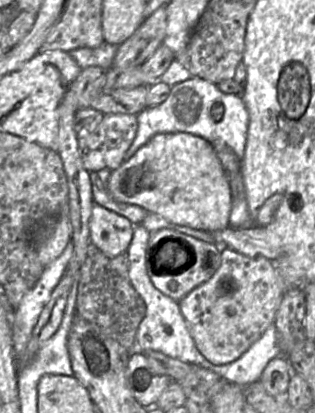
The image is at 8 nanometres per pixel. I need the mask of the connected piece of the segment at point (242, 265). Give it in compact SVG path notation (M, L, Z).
M222 247L221 265L214 275L194 288L178 304L199 352L213 365L225 365L240 358L269 326L274 325L285 289L275 263L265 257L249 257L229 247Z

